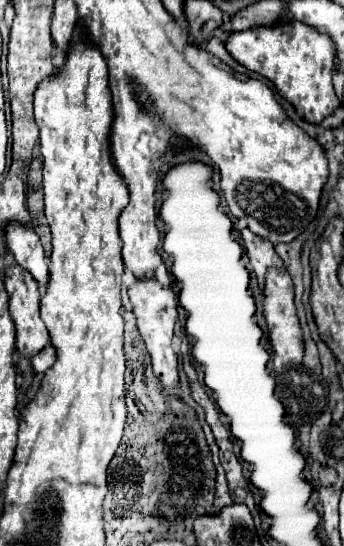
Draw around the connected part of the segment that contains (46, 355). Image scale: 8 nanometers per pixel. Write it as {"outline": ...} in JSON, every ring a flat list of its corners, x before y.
{"outline":[[46,346,42,352,38,352,36,356,30,358,34,374,40,374,40,372,46,372,48,368,52,368,54,360,56,360,56,350,52,346]]}

